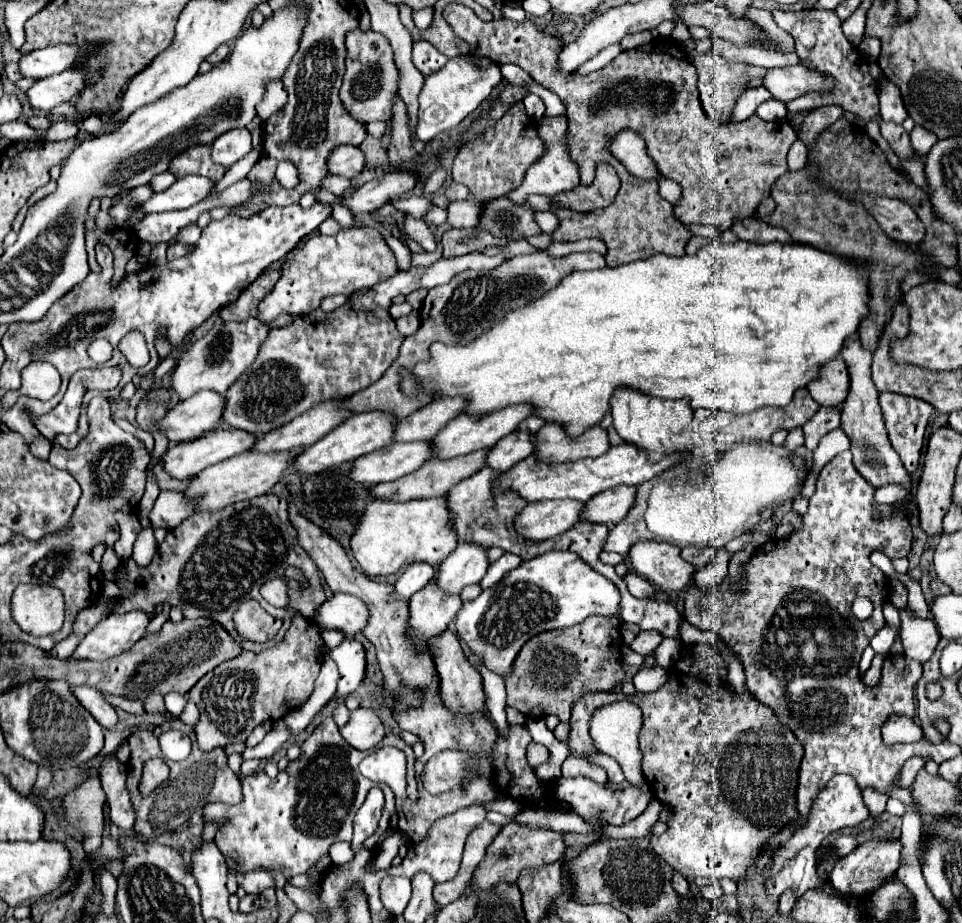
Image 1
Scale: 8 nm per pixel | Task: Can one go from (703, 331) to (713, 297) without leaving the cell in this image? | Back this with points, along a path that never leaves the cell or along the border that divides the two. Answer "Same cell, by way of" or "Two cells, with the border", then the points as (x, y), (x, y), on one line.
Same cell, by way of (702, 313)

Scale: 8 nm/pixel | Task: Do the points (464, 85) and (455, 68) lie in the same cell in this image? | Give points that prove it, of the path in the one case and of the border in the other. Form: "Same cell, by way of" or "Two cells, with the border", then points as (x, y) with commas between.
Same cell, by way of (460, 77)

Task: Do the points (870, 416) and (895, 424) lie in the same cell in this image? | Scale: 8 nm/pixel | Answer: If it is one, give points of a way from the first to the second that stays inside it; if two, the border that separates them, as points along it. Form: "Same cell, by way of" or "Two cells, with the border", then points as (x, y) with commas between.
Two cells, with the border (881, 393), (879, 403), (890, 442), (897, 455), (899, 455), (904, 468), (911, 475)

